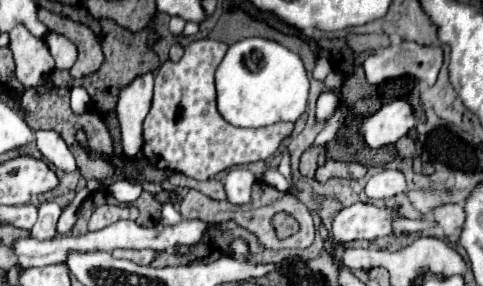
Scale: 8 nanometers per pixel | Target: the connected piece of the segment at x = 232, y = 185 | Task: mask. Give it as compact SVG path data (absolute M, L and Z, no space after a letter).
M234 168L228 172L228 176L224 178L224 188L226 188L226 196L230 204L248 204L250 202L250 190L252 184L256 182L254 174L246 168Z

